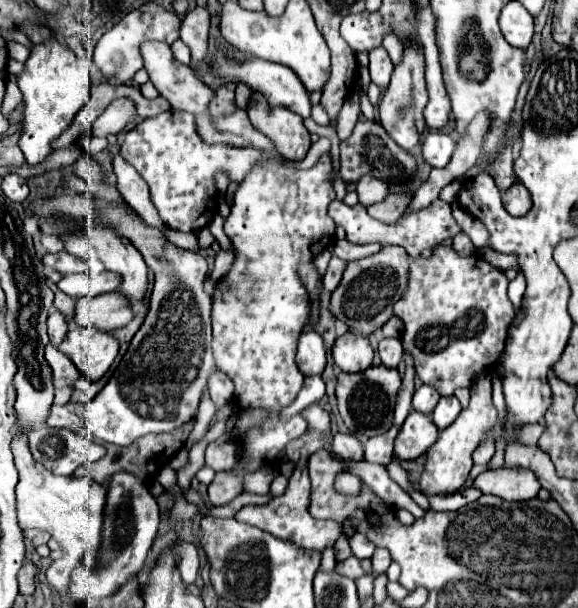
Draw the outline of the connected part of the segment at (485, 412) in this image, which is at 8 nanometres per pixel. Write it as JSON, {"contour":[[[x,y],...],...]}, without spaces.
{"contour":[[[483,370],[479,376],[475,376],[475,380],[471,384],[469,408],[465,408],[457,416],[457,420],[439,434],[439,440],[429,448],[425,470],[421,474],[421,490],[423,490],[423,494],[453,494],[469,478],[469,472],[473,468],[471,454],[479,446],[481,438],[485,438],[485,434],[497,422],[497,410],[495,410],[493,400],[491,400],[491,374],[489,372],[491,370]]]}

